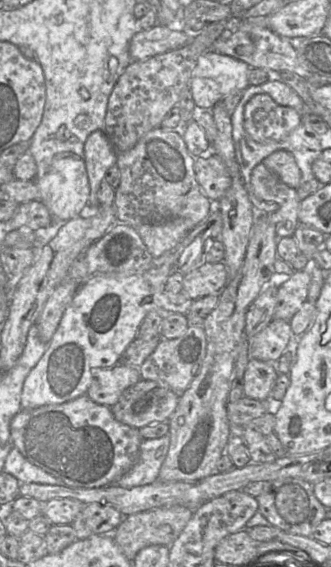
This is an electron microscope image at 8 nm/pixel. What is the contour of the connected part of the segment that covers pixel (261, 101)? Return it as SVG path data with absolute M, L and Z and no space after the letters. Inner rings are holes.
M257 94L246 104L244 127L256 142L281 141L301 123L301 114L292 107L278 105L269 95Z

